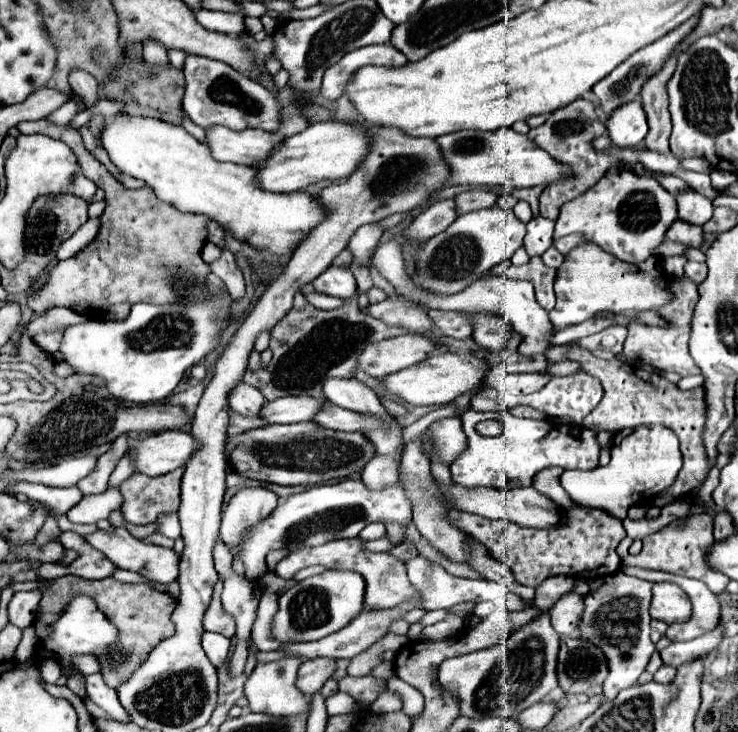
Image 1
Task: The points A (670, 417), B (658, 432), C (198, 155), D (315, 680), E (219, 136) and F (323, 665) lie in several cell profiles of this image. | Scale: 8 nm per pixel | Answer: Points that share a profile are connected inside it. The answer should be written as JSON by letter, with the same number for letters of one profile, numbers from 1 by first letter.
{"A":1,"B":2,"C":3,"D":4,"E":5,"F":4}

